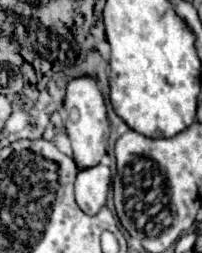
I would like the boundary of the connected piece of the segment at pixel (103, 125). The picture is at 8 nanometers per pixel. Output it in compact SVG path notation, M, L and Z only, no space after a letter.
M80 77L80 79L70 81L66 91L68 91L68 97L64 101L64 109L68 113L66 133L72 141L72 153L74 153L72 157L78 169L90 169L92 165L98 165L102 157L106 155L106 141L110 135L110 127L106 121L106 105L104 105L96 79L92 77Z

